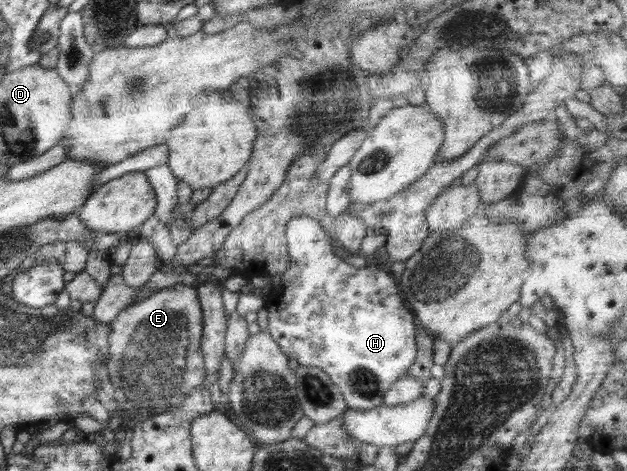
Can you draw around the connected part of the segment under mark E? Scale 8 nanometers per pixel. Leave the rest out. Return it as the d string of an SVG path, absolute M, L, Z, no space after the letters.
M179 282L171 288L145 294L121 311L109 325L112 328L108 337L108 359L105 365L115 389L117 411L123 412L125 422L139 424L151 419L153 415L175 408L185 401L185 397L193 389L205 382L206 373L200 344L203 329L202 307L194 286Z

